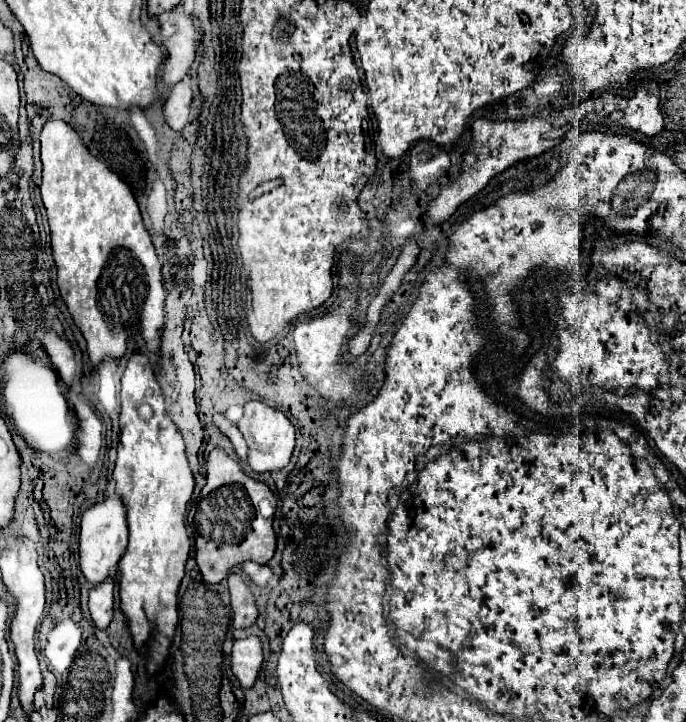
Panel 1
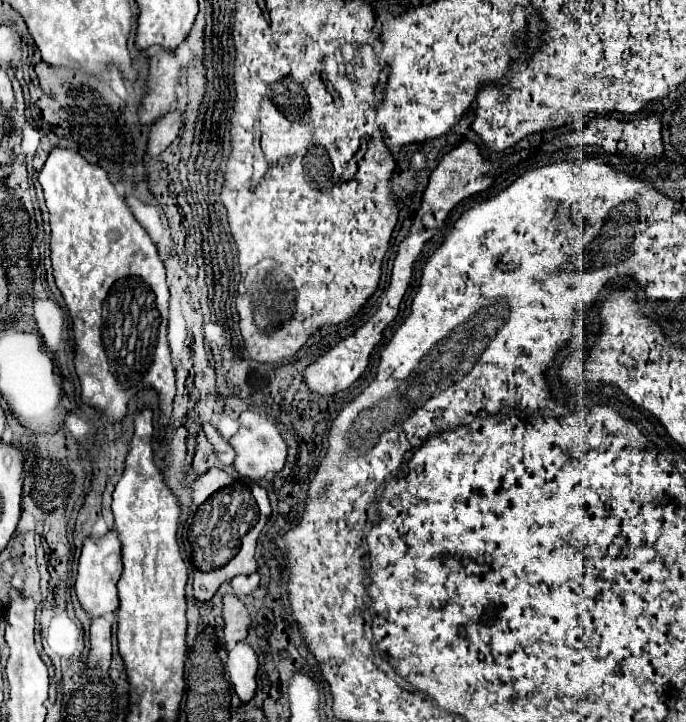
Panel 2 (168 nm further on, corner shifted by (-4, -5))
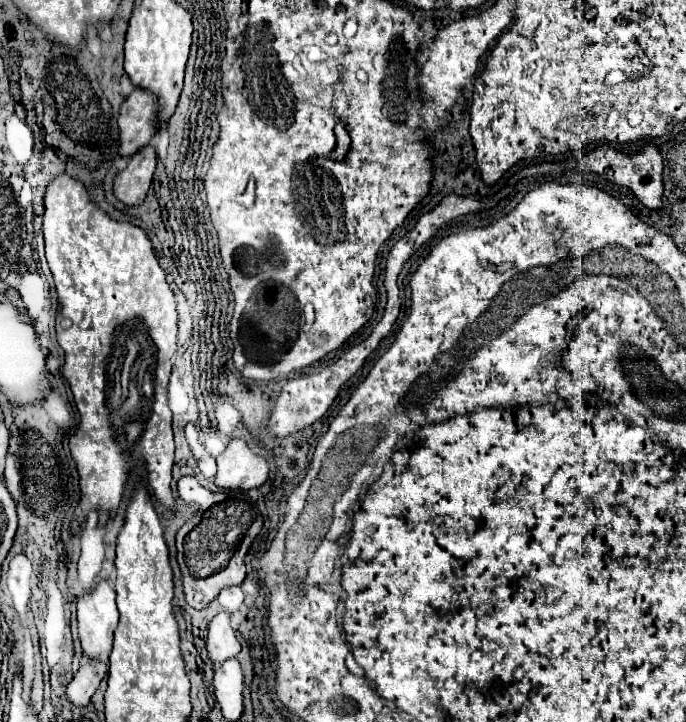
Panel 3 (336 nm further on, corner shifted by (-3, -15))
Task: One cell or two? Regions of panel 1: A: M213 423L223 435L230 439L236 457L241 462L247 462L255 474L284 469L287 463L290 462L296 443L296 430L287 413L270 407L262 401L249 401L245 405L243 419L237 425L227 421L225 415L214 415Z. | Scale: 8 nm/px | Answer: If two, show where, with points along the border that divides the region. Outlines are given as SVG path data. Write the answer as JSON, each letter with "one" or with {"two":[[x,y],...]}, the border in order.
{"A":{"two":[[237,425],[236,427],[242,434],[248,449],[247,462]]}}

